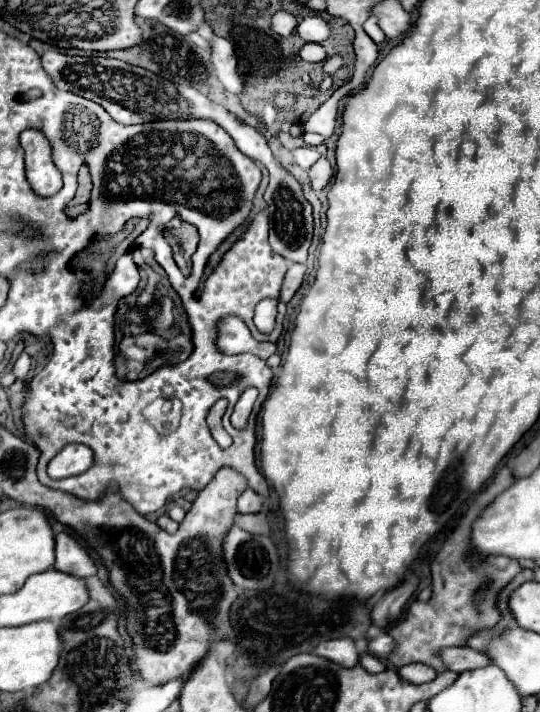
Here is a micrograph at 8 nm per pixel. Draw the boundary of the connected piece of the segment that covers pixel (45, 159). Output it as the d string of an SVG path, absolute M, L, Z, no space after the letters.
M25 130L19 136L21 148L25 150L27 182L37 196L53 196L61 190L61 174L51 158L49 140L37 130Z

